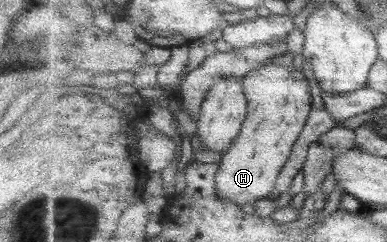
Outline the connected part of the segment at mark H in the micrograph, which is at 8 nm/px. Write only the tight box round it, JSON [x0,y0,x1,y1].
[218,64,313,205]

